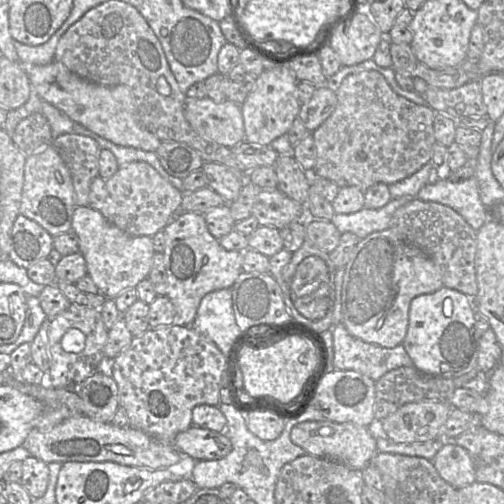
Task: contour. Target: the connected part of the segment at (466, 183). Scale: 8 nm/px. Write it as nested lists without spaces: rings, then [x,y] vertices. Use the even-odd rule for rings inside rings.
[[[475,177],[460,182],[448,178],[426,184],[417,194],[418,199],[448,206],[460,214],[465,221],[478,231],[490,218],[490,211],[480,198]]]

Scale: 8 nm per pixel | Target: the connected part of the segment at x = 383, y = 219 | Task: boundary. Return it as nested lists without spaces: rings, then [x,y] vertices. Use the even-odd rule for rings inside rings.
[[[411,196],[392,198],[385,206],[378,209],[363,209],[351,214],[335,213],[331,222],[340,234],[354,233],[359,239],[363,239],[373,232],[390,228],[391,219],[397,209],[406,205],[413,199]]]

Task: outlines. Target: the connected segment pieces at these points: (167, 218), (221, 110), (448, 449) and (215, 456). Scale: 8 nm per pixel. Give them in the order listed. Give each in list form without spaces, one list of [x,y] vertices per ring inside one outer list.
[[[130,162],[119,166],[115,174],[108,178],[96,177],[90,186],[89,207],[94,208],[125,233],[132,236],[152,237],[163,230],[179,214],[185,212],[180,209],[182,203],[182,191],[175,188],[164,179],[156,169],[146,162]]]
[[[207,96],[187,97],[184,116],[202,137],[231,148],[245,139],[241,105],[230,100],[216,103]]]
[[[445,444],[431,462],[439,476],[457,490],[476,482],[473,460],[458,444]]]
[[[192,425],[176,435],[173,446],[194,460],[219,460],[232,450],[229,438],[221,433]]]

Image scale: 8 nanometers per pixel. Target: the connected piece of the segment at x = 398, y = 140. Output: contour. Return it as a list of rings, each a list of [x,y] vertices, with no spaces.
[[[362,71],[347,76],[336,91],[334,112],[311,134],[316,146],[316,162],[310,173],[333,181],[339,188],[356,186],[363,192],[376,183],[387,185],[401,181],[431,161],[434,136],[434,113],[398,95],[377,71]]]

